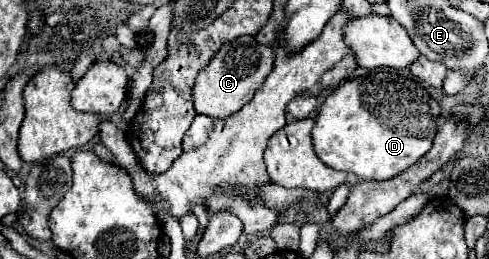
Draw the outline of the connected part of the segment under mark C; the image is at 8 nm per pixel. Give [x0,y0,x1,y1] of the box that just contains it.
[193,36,275,118]

